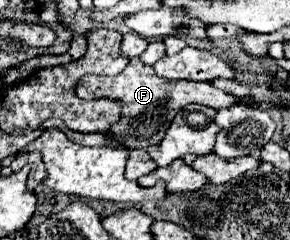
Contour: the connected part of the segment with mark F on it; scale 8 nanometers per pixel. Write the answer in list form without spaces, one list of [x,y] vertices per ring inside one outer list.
[[[133,58],[127,68],[109,78],[109,76],[83,76],[77,84],[77,96],[79,98],[113,98],[113,100],[121,100],[123,102],[123,116],[119,122],[113,124],[113,128],[107,132],[115,138],[119,138],[121,142],[125,142],[125,146],[129,150],[133,148],[145,148],[145,146],[157,146],[163,140],[165,130],[169,128],[171,120],[175,118],[175,114],[185,106],[185,104],[203,104],[203,106],[211,106],[215,110],[225,108],[225,106],[233,106],[237,104],[237,98],[233,98],[231,94],[211,86],[209,82],[189,82],[189,80],[161,80],[155,70],[147,64],[143,64],[139,58]]]

